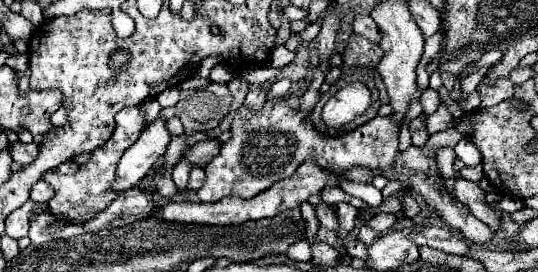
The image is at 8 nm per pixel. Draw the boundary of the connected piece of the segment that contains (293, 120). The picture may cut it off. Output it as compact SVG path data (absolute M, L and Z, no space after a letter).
M291 94L289 98L273 98L267 100L261 110L251 110L241 106L237 110L233 122L231 122L231 140L227 140L221 146L221 152L205 166L205 184L197 190L199 202L217 202L225 196L239 196L239 198L253 198L259 192L271 188L275 182L289 178L297 172L297 168L305 162L305 158L313 158L321 168L327 168L331 172L343 172L345 168L351 166L367 166L367 168L389 168L393 166L393 160L397 156L397 144L399 144L399 130L397 124L391 120L391 116L385 118L373 118L367 124L345 132L341 136L323 136L321 132L311 126L311 112L305 112L299 108L301 106L301 96Z

